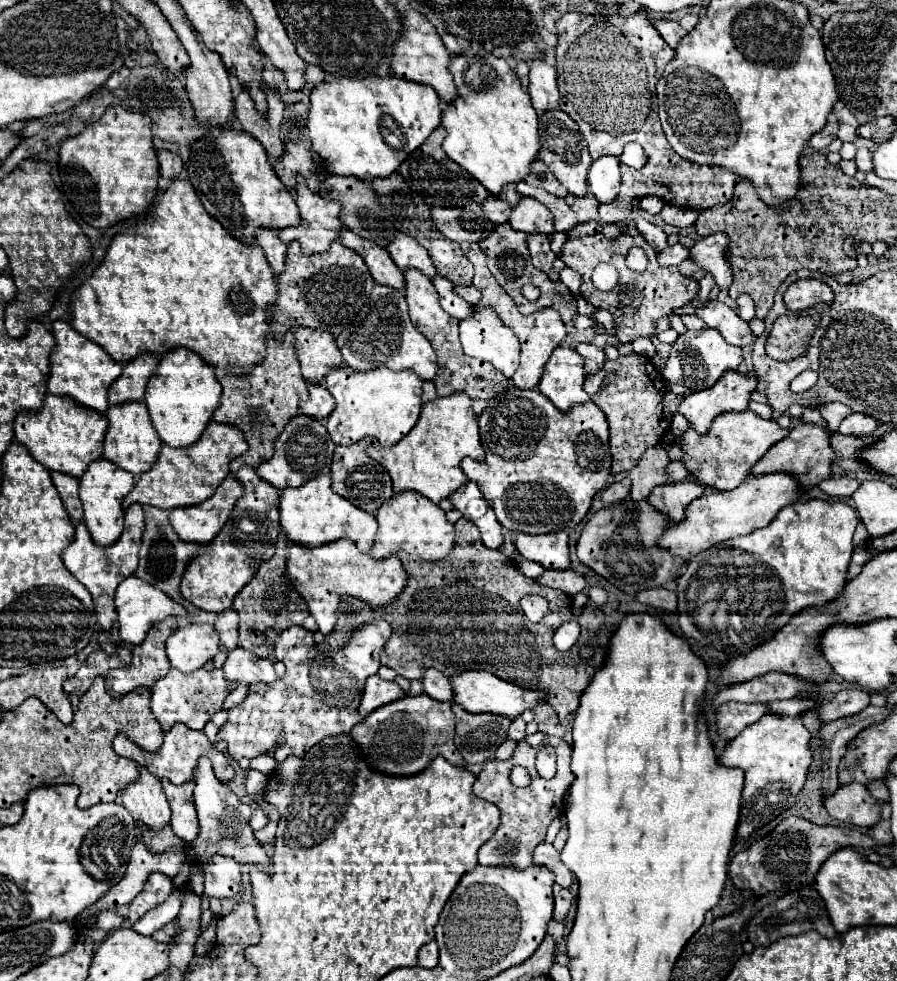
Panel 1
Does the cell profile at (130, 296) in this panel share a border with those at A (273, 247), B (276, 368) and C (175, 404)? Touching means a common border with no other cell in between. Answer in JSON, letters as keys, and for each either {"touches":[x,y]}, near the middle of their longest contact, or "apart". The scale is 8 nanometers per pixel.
{"A":{"touches":[265,257]},"B":{"touches":[252,365]},"C":{"touches":[189,349]}}

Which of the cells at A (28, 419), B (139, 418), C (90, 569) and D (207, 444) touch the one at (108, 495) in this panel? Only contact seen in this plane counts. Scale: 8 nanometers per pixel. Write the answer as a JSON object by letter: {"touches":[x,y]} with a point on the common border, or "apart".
{"A":{"touches":[88,465]},"B":{"touches":[119,466]},"C":{"touches":[110,543]},"D":{"touches":[133,486]}}

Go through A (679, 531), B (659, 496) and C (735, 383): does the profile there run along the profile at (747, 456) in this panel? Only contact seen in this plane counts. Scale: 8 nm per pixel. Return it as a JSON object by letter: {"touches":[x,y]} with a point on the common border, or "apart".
{"A":{"touches":[729,489]},"B":{"touches":[699,482]},"C":{"touches":[712,421]}}

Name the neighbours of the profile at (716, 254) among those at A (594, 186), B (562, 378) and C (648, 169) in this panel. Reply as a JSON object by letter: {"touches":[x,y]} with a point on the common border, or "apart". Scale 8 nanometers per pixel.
{"A":"apart","B":"apart","C":"apart"}

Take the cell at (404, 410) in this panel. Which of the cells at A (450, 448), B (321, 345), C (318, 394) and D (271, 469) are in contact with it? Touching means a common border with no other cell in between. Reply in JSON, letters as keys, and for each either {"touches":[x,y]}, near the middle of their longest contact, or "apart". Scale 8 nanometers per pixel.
{"A":{"touches":[406,433]},"B":{"touches":[331,369]},"C":{"touches":[333,399]},"D":{"touches":[328,433]}}

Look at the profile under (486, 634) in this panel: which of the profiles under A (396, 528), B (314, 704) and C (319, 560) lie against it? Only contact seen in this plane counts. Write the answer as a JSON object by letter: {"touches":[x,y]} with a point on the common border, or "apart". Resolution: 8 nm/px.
{"A":{"touches":[443,558]},"B":{"touches":[387,640]},"C":{"touches":[402,589]}}

